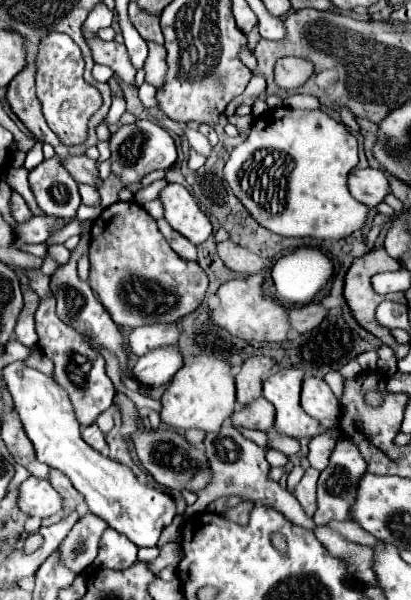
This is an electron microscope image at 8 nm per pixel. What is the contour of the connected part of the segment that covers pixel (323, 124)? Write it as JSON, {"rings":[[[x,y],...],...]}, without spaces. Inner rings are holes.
{"rings":[[[277,108],[261,114],[249,132],[249,138],[231,152],[225,164],[225,180],[253,220],[269,232],[287,238],[341,240],[361,230],[369,214],[369,208],[353,200],[347,190],[347,174],[359,164],[357,154],[357,138],[351,136],[345,124],[333,120],[323,110]]]}

